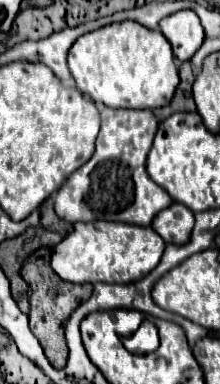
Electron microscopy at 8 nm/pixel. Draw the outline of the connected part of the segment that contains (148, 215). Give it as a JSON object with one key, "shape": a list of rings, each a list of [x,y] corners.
{"shape":[[[104,109],[100,117],[102,117],[102,127],[96,139],[96,151],[54,193],[56,215],[68,223],[106,219],[106,221],[122,221],[122,223],[146,227],[164,207],[172,203],[170,195],[166,195],[166,191],[162,191],[162,187],[158,187],[146,173],[146,155],[158,131],[158,121],[150,109]]]}

